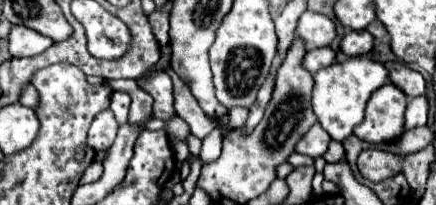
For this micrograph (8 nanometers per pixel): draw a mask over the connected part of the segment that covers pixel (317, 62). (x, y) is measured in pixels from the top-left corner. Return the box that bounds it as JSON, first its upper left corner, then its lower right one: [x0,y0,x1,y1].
[301,46,335,74]

